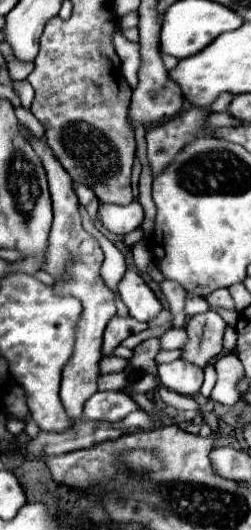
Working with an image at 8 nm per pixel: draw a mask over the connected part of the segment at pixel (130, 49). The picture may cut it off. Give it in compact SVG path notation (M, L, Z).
M119 29L115 33L113 43L115 43L115 51L117 51L119 59L121 59L123 77L127 79L127 83L131 87L135 87L137 85L137 65L139 65L139 45L129 41L129 39L125 39Z

